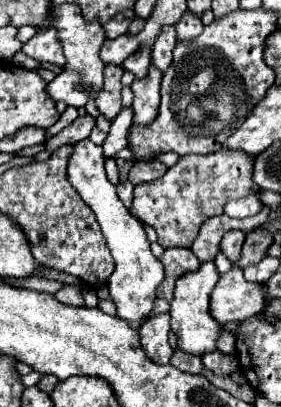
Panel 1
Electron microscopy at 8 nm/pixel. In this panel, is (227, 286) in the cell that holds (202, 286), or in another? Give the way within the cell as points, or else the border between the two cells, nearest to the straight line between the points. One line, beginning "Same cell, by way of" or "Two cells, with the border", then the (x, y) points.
Two cells, with the border (219, 276), (218, 284), (216, 285), (216, 287), (214, 287), (214, 290), (210, 295), (210, 311), (212, 312), (214, 319), (217, 319), (223, 326)

